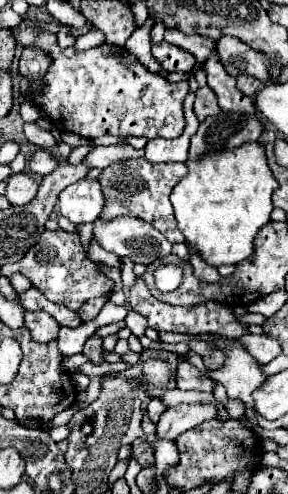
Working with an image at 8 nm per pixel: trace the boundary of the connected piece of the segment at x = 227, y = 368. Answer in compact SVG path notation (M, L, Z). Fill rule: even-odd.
M227 345L225 353L227 353L227 361L223 369L209 371L211 379L219 381L227 389L229 397L237 397L245 405L253 407L251 391L255 391L265 381L259 363L239 345Z

